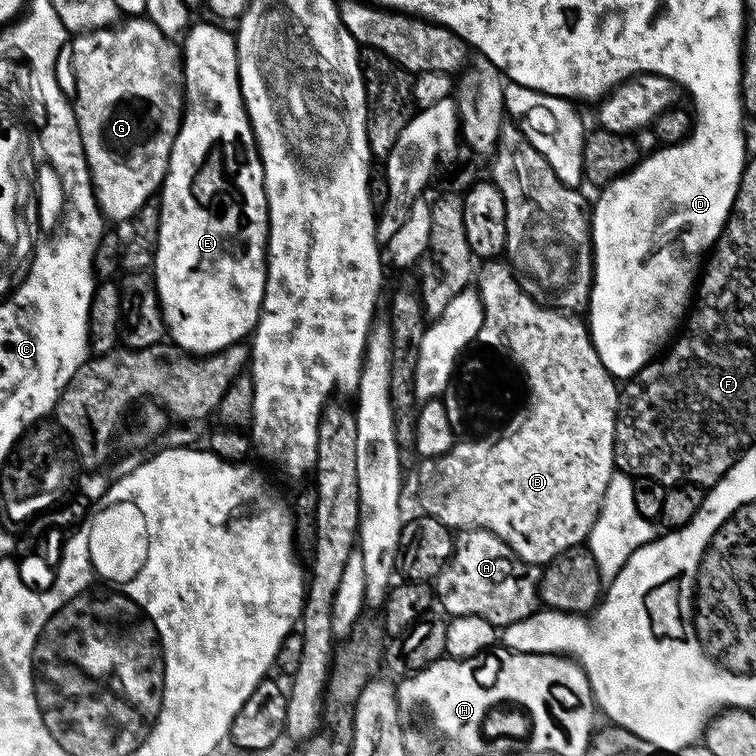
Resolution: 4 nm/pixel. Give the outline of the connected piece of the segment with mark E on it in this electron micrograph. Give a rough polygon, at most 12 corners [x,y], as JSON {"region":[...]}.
{"region":[[236,41],[196,76],[158,193],[167,335],[239,345],[268,286],[264,167]]}

